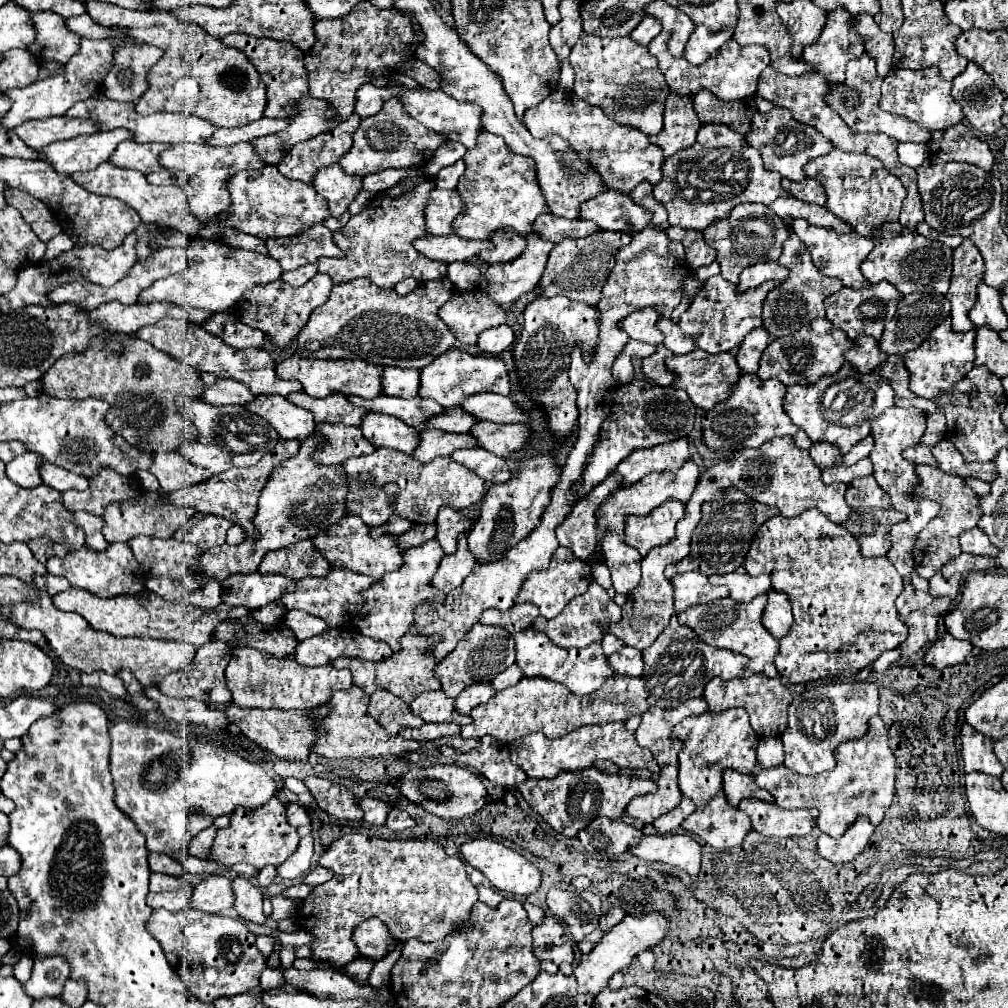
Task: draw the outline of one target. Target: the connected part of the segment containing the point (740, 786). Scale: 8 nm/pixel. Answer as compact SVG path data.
M726 770L726 774L724 774L724 794L728 798L728 804L734 806L734 808L738 808L738 804L746 798L774 800L774 796L768 790L754 786L752 774L738 774L736 770Z

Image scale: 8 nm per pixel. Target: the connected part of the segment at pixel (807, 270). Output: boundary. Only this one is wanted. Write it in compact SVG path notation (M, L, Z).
M792 232L790 242L786 242L782 256L778 258L778 264L784 268L790 268L790 276L780 286L772 288L766 300L762 302L762 326L768 330L772 340L794 334L802 326L808 326L816 318L822 318L824 298L842 288L842 282L838 282L836 278L826 278L816 270L816 266L812 264L810 252L802 246L802 242L798 240L798 236L794 236L794 232Z

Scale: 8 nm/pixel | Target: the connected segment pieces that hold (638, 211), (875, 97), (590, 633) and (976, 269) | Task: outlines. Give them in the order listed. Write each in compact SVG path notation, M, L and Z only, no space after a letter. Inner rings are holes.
M604 192L582 202L580 218L594 222L600 230L626 234L636 234L650 222L650 214L642 206L636 206L630 196L616 192Z
M862 54L860 58L854 58L848 62L848 68L846 68L846 82L844 86L840 86L842 90L854 90L858 94L858 104L856 106L846 106L846 100L844 100L844 94L846 92L838 92L840 88L834 86L832 90L828 90L824 102L832 108L832 110L838 110L840 118L854 130L854 132L884 132L892 138L896 138L898 142L912 142L912 144L926 144L930 140L930 132L928 130L922 130L916 122L910 122L908 118L898 118L896 114L890 114L890 112L884 112L880 110L878 106L878 100L880 100L880 86L882 86L882 78L878 76L876 72L876 62L868 56L868 54Z
M590 582L588 590L576 598L572 598L572 602L566 604L566 608L562 610L562 614L558 614L556 618L542 618L538 616L534 620L534 628L538 630L544 630L548 634L548 638L556 644L556 646L562 646L562 648L582 648L582 646L588 646L590 642L600 642L602 636L604 636L604 626L610 624L610 622L618 622L620 618L620 606L606 594L606 590L598 584L598 582Z
M966 238L954 250L954 270L952 270L952 284L946 292L946 298L952 304L952 330L954 332L968 332L974 324L968 318L970 306L976 302L976 288L984 276L984 260L978 248Z

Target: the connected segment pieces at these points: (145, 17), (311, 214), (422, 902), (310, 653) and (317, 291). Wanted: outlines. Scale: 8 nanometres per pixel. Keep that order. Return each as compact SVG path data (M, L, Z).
M86 2L86 12L96 24L106 28L122 26L138 42L158 44L164 50L164 56L148 72L148 90L134 106L138 114L186 112L218 128L236 128L262 118L266 90L262 90L258 72L254 72L254 66L238 48L224 46L218 38L206 36L204 30L190 22L178 22L174 12L140 12L105 2Z
M276 166L236 172L226 180L226 188L230 190L232 202L228 210L218 214L218 218L222 218L222 222L226 222L230 228L258 238L294 236L330 216L324 198L312 186L282 176Z
M348 834L332 842L332 846L320 856L318 864L332 870L334 876L332 880L314 886L308 898L298 904L298 926L314 936L310 942L310 958L316 962L328 962L332 968L342 968L360 954L352 936L356 926L372 916L384 920L396 940L406 942L416 938L420 942L434 942L454 930L460 932L462 928L468 928L472 908L478 902L478 892L466 874L464 862L458 856L448 856L444 848L432 840L386 840L378 836Z
M329 629L298 642L294 658L302 666L324 666L340 656L378 662L390 654L390 646L386 646L382 640L366 638L356 630Z
M320 272L300 288L286 286L286 282L282 282L282 280L274 280L264 286L254 286L252 290L246 290L246 294L242 294L240 302L236 304L234 312L242 324L260 328L264 334L268 334L272 338L274 344L290 346L290 342L296 338L298 330L302 330L302 326L306 326L312 310L326 302L332 286L334 286L332 278L326 274L320 274Z

